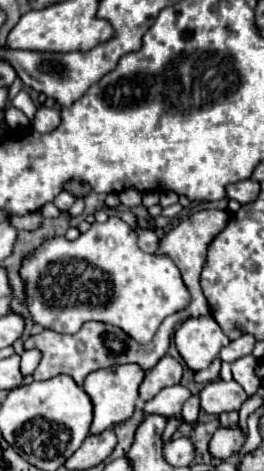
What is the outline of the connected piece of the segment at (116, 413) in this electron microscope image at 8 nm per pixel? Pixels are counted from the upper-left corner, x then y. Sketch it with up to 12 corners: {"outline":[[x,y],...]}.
{"outline":[[141,367],[87,375],[91,435],[133,417]]}

